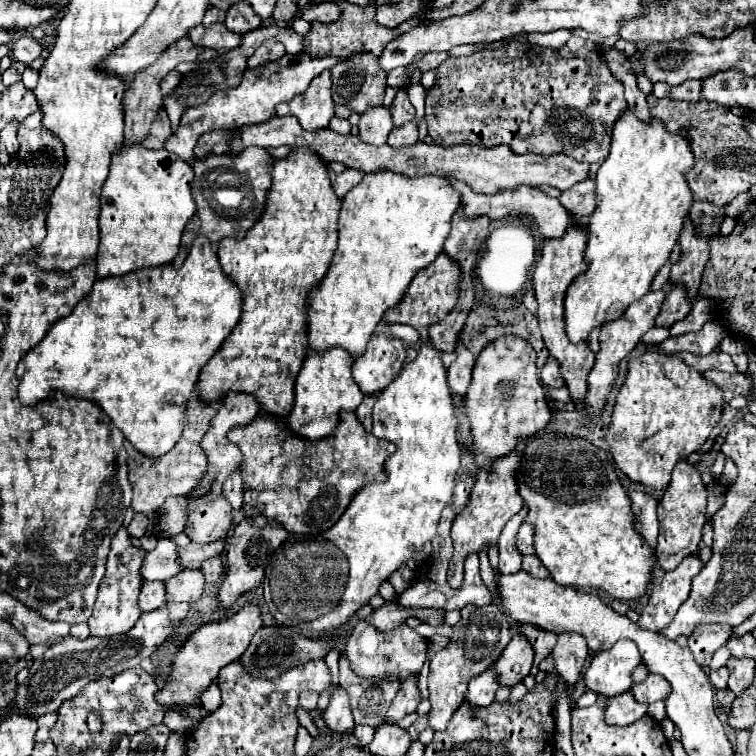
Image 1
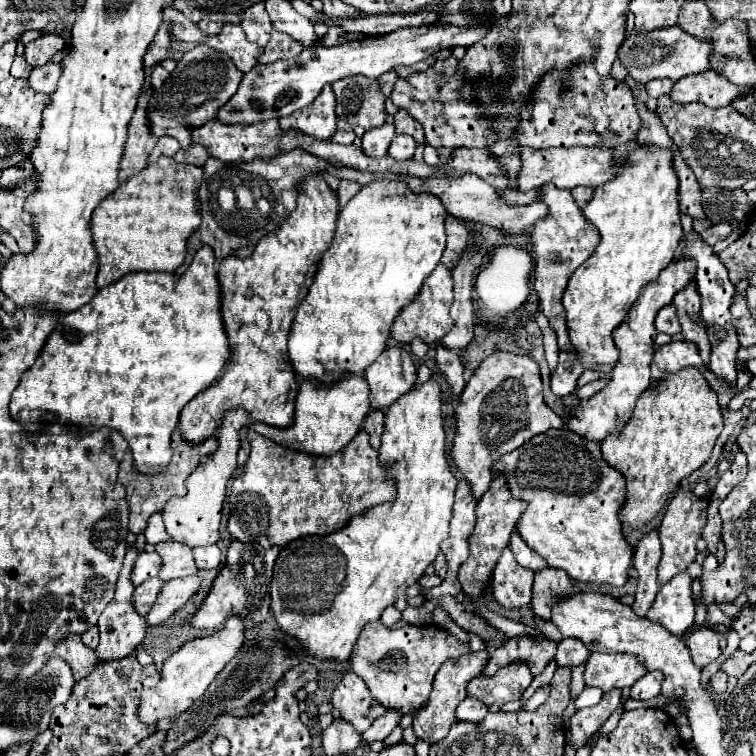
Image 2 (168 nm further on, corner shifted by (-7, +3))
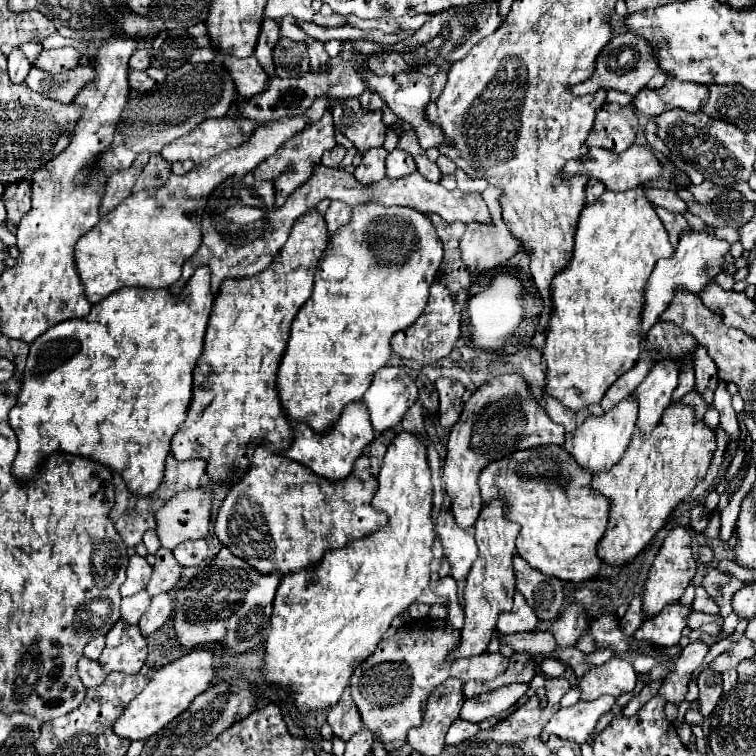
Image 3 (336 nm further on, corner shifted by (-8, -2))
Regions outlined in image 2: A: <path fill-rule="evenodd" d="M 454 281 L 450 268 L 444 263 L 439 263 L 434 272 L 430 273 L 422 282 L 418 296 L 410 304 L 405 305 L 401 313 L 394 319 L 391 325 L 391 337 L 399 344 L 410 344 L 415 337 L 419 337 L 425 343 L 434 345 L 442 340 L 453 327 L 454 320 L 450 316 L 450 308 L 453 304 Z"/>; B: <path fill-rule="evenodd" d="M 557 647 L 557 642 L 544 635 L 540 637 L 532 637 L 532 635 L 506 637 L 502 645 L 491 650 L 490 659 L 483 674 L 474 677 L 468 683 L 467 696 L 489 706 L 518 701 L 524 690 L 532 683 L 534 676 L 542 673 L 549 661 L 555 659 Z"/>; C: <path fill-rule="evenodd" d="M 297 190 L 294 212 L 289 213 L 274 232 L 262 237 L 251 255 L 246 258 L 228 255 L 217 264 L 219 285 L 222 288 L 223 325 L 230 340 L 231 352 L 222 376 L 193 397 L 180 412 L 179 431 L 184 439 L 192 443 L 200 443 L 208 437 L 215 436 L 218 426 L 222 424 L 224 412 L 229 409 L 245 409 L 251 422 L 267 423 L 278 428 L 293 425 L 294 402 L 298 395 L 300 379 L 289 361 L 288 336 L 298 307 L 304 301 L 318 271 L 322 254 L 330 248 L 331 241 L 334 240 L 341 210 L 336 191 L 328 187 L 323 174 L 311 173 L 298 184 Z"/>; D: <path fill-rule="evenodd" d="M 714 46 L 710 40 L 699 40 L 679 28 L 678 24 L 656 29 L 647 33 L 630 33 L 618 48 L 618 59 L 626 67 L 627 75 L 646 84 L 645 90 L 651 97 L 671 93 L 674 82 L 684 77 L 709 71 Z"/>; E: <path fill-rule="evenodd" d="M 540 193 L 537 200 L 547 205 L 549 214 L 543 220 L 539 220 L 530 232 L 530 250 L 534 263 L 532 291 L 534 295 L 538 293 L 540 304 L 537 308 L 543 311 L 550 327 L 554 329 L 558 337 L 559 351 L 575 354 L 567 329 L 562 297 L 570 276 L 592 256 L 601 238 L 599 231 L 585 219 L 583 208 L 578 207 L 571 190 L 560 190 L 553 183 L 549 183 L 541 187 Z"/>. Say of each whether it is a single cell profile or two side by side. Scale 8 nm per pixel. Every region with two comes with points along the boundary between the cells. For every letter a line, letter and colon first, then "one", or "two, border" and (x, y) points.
A: one
B: two, border (483, 674), (492, 674), (501, 666), (520, 659), (526, 663), (534, 675)
C: one
D: two, border (673, 82), (669, 78), (662, 77), (655, 78), (646, 84)
E: one

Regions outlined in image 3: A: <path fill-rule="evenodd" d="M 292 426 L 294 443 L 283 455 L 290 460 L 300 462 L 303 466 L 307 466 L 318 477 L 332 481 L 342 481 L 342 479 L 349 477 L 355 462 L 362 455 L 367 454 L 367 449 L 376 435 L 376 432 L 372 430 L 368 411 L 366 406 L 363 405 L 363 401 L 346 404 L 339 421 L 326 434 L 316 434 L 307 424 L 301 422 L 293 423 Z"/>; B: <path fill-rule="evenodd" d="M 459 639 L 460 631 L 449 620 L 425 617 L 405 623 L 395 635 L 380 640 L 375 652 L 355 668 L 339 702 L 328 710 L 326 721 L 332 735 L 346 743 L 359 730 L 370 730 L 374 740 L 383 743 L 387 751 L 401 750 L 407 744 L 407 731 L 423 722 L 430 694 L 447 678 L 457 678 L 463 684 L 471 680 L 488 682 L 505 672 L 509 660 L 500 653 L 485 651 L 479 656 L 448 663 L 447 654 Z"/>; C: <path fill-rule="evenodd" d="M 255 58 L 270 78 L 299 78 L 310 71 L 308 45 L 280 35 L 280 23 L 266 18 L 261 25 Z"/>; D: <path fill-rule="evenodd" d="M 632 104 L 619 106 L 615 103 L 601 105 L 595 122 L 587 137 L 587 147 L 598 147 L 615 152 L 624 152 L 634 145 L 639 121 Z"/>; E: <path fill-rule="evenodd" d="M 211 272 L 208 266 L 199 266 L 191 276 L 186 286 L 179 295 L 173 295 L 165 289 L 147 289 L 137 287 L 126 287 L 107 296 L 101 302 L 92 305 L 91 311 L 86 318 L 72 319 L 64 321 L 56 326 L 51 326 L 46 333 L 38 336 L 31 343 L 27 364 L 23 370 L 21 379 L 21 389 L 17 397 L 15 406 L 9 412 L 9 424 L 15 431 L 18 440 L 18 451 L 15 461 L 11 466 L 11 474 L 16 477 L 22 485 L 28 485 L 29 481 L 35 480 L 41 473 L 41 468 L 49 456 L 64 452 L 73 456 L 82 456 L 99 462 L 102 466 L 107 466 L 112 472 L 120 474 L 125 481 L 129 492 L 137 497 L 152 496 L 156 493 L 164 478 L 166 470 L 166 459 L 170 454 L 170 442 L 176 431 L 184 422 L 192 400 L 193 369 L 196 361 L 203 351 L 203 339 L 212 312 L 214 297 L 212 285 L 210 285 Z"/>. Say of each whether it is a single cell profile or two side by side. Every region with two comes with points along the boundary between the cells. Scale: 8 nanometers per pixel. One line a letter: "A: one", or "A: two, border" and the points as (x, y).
A: one
B: two, border (350, 686), (350, 698), (361, 719), (362, 728)
C: two, border (281, 36), (272, 49), (273, 67), (276, 76)
D: one
E: one

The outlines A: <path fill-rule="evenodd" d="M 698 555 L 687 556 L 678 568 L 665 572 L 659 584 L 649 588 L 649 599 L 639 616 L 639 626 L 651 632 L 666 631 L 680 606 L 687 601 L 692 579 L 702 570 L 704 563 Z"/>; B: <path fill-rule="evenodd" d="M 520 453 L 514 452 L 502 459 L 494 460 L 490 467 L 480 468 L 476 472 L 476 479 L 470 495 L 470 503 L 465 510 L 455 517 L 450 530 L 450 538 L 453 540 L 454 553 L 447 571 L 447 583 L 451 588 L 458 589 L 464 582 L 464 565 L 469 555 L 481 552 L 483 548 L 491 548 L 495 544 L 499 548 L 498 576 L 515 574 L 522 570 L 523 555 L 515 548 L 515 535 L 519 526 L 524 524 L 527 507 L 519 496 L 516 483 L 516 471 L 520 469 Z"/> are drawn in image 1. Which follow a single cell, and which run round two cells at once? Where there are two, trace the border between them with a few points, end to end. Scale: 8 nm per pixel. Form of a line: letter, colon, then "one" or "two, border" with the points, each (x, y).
A: one
B: two, border (524, 507), (502, 528), (497, 544)

